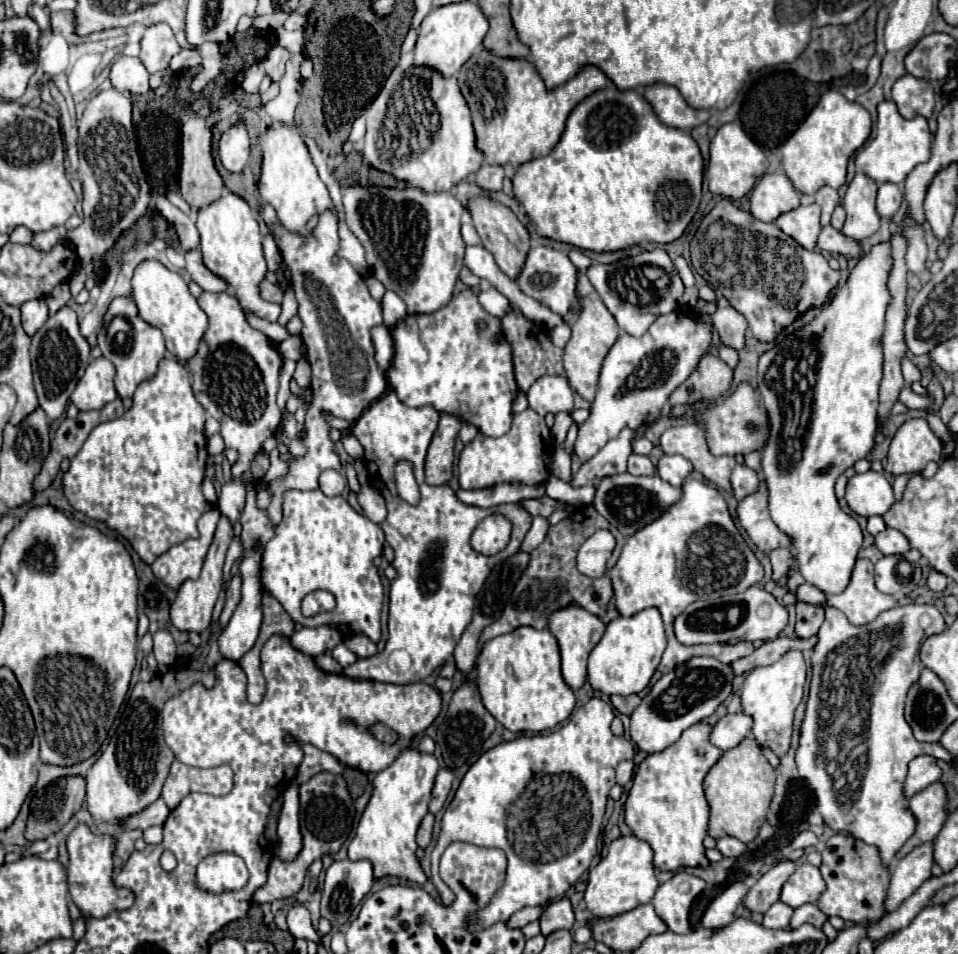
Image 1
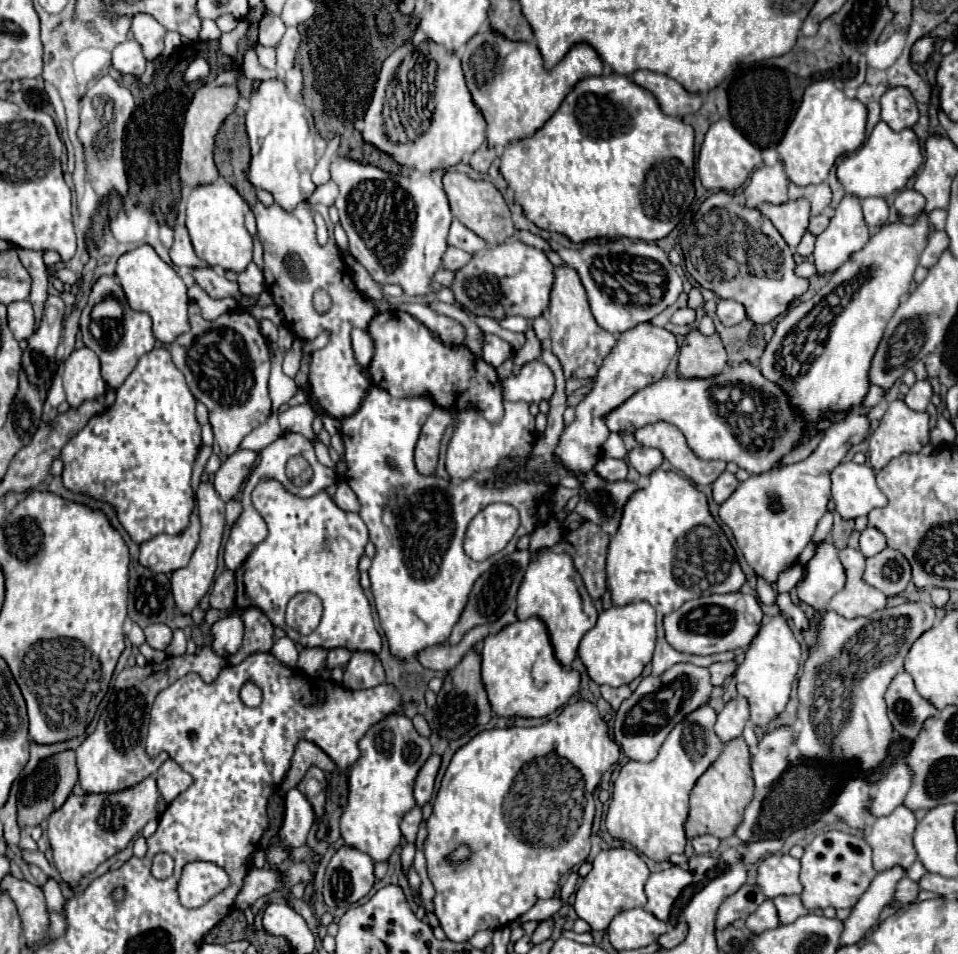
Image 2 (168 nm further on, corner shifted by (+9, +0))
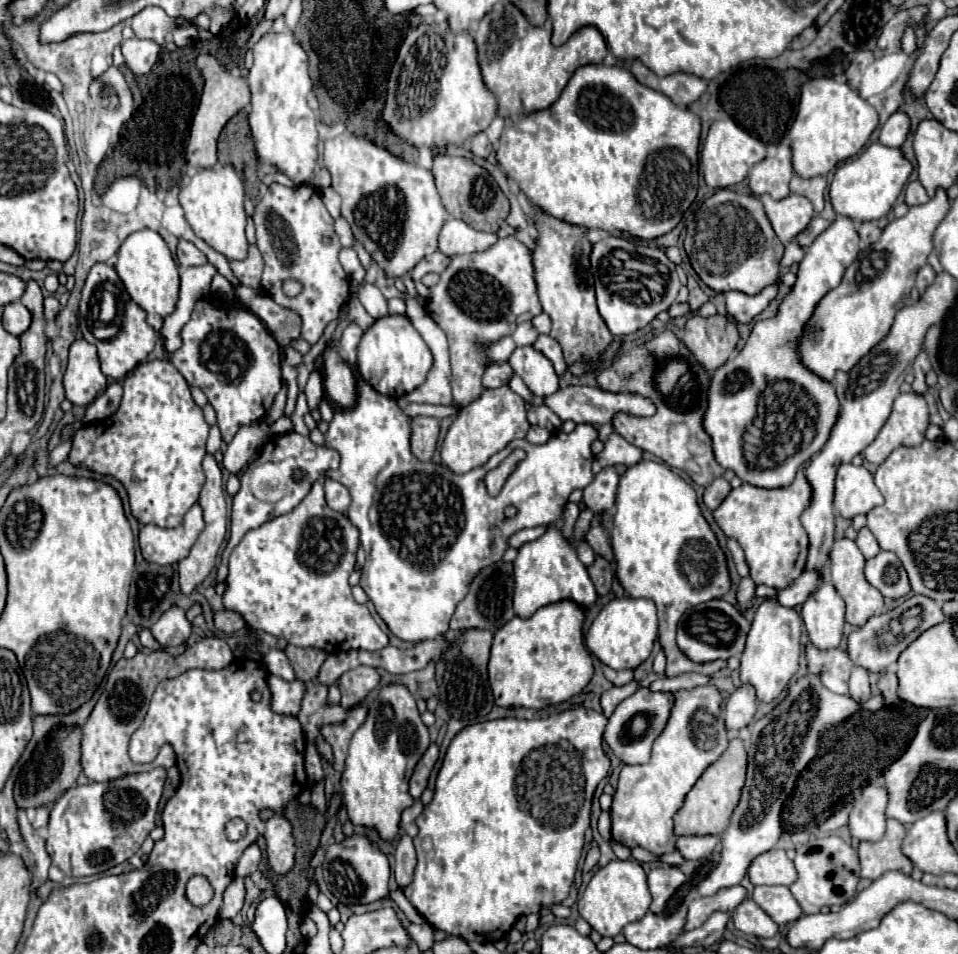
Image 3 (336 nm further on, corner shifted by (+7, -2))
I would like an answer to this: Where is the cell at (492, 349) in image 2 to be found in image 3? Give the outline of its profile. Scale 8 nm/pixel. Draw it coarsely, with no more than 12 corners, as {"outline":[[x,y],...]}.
{"outline":[[531,346],[509,364],[535,396],[559,390],[551,360]]}

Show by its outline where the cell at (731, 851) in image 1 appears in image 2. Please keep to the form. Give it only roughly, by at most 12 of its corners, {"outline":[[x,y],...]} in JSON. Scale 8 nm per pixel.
{"outline":[[713,836],[693,838],[697,854],[713,854],[721,840]]}

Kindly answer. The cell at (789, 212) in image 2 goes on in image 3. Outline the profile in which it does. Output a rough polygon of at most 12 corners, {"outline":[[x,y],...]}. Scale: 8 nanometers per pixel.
{"outline":[[761,196],[777,238],[787,244],[813,218],[805,196]]}

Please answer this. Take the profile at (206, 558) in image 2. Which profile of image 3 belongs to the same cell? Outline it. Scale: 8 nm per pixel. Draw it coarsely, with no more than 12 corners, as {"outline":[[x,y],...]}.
{"outline":[[203,458],[199,494],[205,528],[179,562],[179,584],[191,594],[213,570],[227,532],[223,474]]}

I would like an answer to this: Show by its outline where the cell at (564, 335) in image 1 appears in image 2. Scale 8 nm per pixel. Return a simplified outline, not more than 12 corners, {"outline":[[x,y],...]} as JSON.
{"outline":[[545,316],[533,320],[537,338],[549,340],[549,322]]}

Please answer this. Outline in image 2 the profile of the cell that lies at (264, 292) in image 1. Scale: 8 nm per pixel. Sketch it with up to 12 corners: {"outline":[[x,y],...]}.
{"outline":[[255,264],[239,274],[239,290],[243,296],[263,292],[265,278]]}

